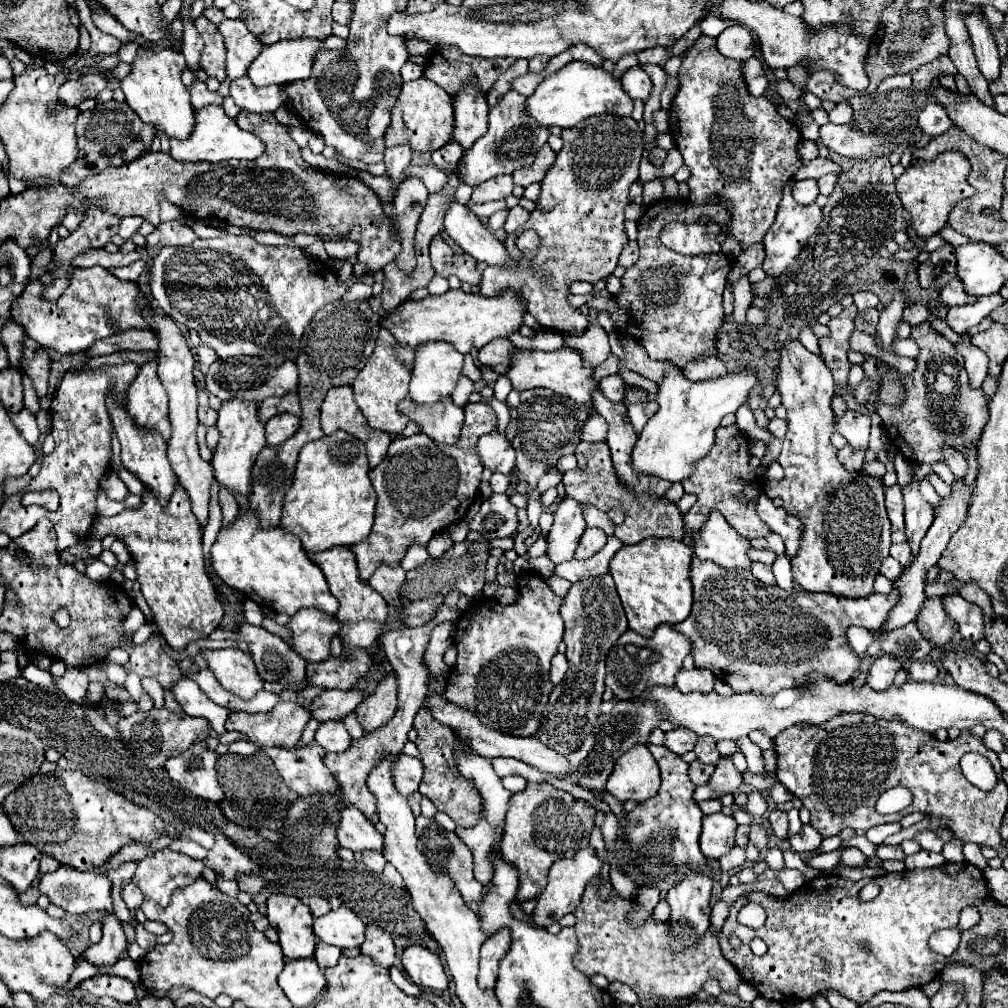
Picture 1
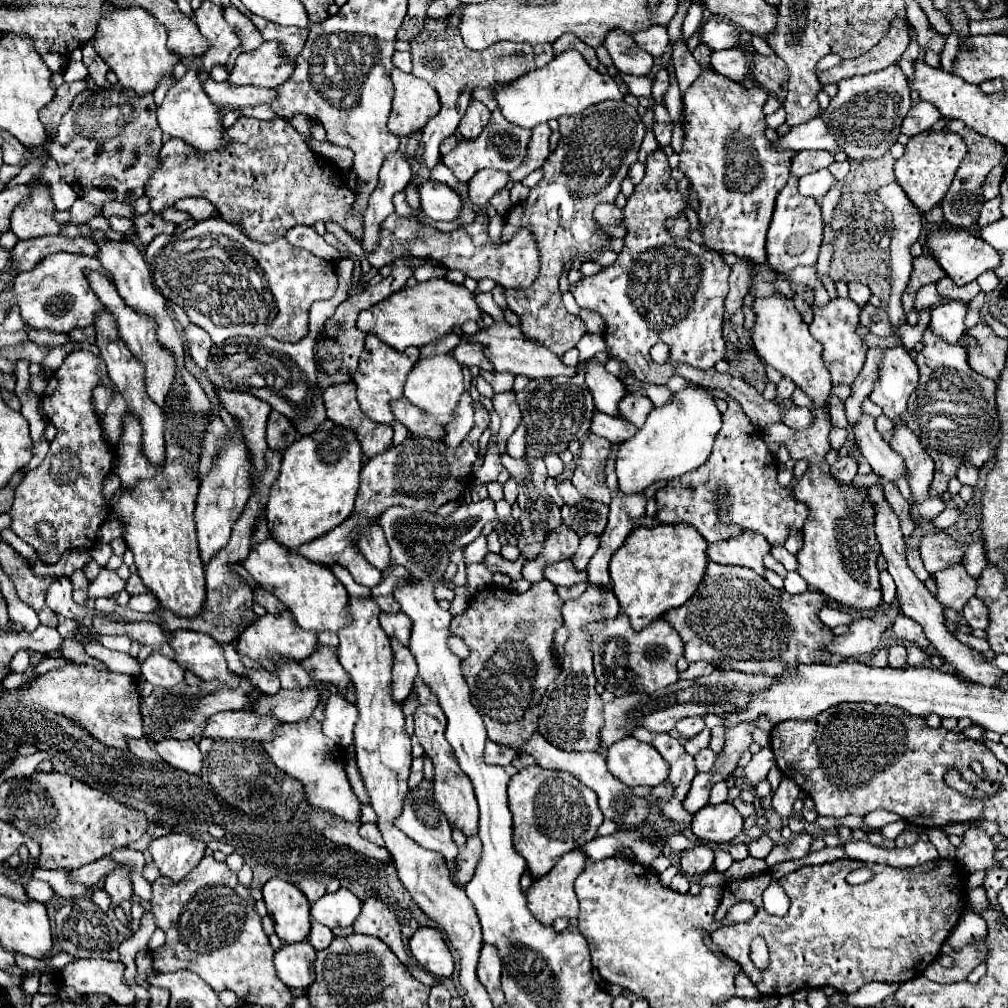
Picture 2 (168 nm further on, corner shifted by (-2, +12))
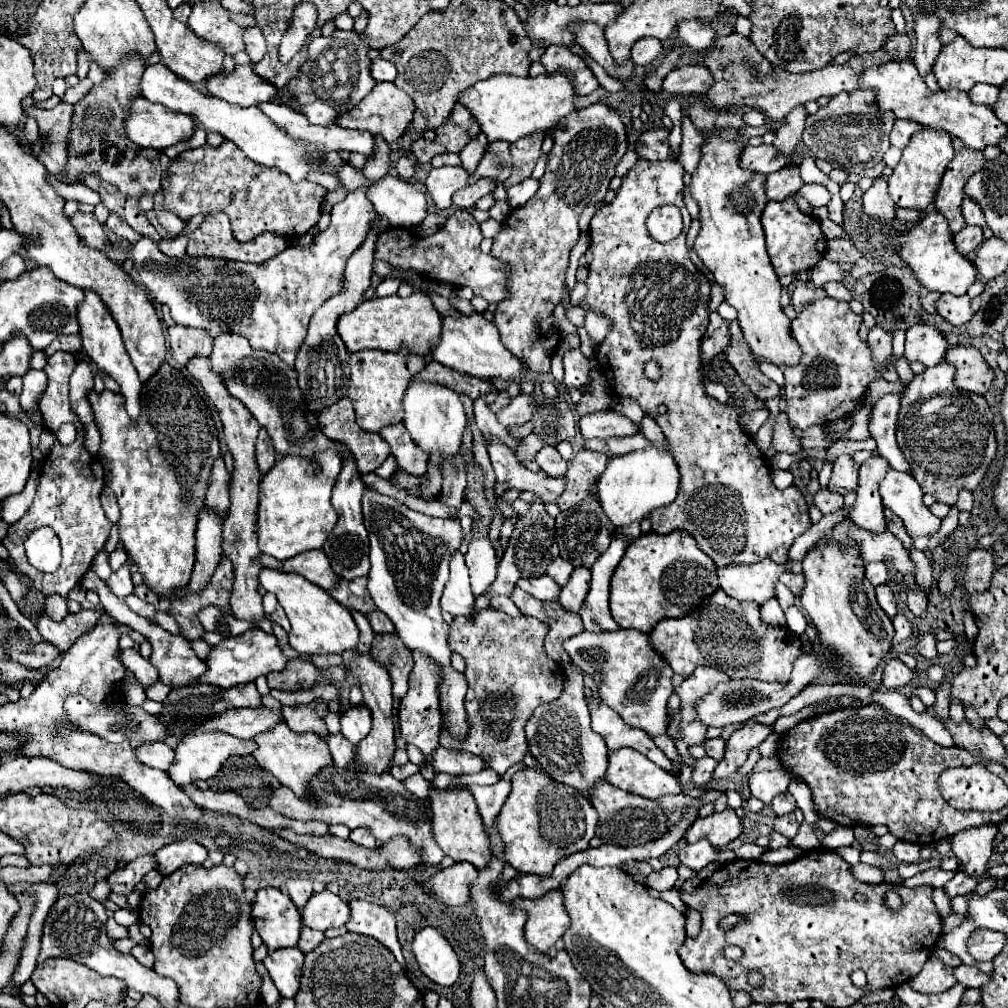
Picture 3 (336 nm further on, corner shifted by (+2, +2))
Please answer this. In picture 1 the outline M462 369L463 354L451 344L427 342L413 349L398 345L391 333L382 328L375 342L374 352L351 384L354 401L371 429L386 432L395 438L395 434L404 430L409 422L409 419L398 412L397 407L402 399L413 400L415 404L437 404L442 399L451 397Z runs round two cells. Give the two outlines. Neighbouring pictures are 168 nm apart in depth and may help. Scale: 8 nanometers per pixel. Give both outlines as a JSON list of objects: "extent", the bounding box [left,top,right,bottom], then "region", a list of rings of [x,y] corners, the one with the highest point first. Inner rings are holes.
[{"extent":[351,330,415,438],"region":[[[380,330],[374,352],[351,384],[354,401],[371,429],[386,432],[395,438],[395,434],[408,425],[409,419],[400,415],[397,407],[402,399],[407,398],[414,359],[415,349],[398,345],[388,330]]]},{"extent":[407,342,463,405],"region":[[[427,342],[415,349],[415,359],[411,367],[411,381],[407,399],[415,404],[431,405],[451,397],[456,383],[462,375],[463,354],[445,342]]]}]

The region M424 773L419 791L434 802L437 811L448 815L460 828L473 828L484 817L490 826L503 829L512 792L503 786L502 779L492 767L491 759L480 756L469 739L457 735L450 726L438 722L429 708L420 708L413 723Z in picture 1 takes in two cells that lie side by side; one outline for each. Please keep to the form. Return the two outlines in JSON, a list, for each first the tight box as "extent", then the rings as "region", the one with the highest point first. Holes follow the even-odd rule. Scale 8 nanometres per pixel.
[{"extent":[413,707,483,828],"region":[[[425,707],[420,708],[416,714],[413,726],[418,732],[414,744],[419,750],[419,760],[424,765],[422,782],[419,787],[420,794],[434,802],[437,811],[448,815],[457,824],[457,827],[473,828],[483,815],[481,798],[480,795],[477,795],[477,791],[473,789],[473,785],[457,772],[454,750],[458,741],[455,731],[452,731],[450,726],[438,722],[432,716],[429,708]]]},{"extent":[454,735,512,829],"region":[[[457,735],[454,760],[457,772],[473,785],[481,798],[482,817],[490,826],[503,829],[512,792],[503,786],[502,779],[492,767],[491,759],[480,756],[469,739]]]}]

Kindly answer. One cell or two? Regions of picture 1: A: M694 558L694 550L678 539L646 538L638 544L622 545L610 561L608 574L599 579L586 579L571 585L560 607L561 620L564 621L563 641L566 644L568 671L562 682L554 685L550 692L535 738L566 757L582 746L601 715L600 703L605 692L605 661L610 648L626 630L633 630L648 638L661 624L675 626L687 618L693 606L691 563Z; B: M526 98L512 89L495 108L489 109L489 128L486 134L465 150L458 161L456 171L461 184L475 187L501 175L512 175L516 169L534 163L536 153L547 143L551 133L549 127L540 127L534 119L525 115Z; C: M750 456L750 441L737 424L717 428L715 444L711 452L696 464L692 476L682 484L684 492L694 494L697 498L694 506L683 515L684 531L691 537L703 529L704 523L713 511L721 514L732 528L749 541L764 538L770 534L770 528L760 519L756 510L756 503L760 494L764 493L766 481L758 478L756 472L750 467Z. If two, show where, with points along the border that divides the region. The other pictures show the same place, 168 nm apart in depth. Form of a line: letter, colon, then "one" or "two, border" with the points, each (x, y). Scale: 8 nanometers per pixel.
A: two, border (609, 573), (620, 601), (629, 629)
B: one
C: one

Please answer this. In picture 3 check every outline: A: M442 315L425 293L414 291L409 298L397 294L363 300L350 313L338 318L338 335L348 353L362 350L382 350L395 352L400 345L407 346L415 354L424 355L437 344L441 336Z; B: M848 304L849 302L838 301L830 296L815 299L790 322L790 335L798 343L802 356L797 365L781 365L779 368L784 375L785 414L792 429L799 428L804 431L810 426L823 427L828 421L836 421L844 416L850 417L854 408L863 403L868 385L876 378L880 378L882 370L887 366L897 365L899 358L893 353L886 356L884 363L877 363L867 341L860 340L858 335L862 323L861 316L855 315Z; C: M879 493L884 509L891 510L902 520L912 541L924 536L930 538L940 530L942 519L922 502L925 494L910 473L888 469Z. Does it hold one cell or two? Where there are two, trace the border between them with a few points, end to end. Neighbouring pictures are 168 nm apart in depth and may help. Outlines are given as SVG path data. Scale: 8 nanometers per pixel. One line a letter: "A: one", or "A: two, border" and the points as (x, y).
A: one
B: one
C: one

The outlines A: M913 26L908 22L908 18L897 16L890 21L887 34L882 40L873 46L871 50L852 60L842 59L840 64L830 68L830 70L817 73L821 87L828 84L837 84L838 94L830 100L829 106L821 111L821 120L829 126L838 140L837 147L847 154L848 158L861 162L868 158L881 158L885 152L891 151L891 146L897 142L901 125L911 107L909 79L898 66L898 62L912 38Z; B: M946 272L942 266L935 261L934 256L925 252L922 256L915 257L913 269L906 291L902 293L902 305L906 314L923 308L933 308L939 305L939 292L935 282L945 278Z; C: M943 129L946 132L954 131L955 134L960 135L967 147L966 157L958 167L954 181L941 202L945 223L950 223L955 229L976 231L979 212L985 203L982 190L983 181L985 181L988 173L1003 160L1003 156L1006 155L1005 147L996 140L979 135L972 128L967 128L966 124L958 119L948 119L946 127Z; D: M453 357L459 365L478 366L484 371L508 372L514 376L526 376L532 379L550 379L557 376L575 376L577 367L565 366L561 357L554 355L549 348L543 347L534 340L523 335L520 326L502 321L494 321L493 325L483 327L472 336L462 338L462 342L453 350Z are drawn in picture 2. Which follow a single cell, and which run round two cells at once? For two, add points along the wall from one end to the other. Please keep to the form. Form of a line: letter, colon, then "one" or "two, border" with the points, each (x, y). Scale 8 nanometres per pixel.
A: two, border (897, 63), (891, 63), (877, 71), (843, 78), (837, 85)
B: two, border (934, 283), (926, 283), (915, 292), (913, 299), (914, 310)
C: one
D: two, border (468, 338), (469, 341), (477, 342), (484, 348), (484, 354), (494, 370)

